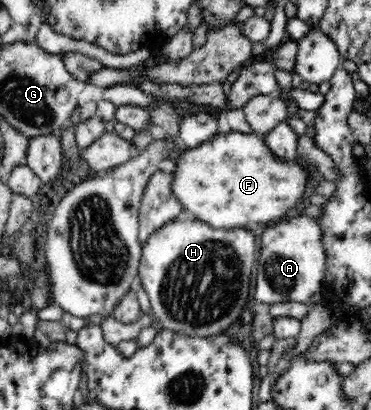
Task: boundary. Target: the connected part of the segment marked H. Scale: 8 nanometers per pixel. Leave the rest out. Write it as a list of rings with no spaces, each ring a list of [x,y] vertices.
[[[175,218],[142,244],[137,277],[163,329],[187,337],[213,337],[225,333],[243,313],[255,265],[255,236],[249,230],[213,229],[202,221]]]

